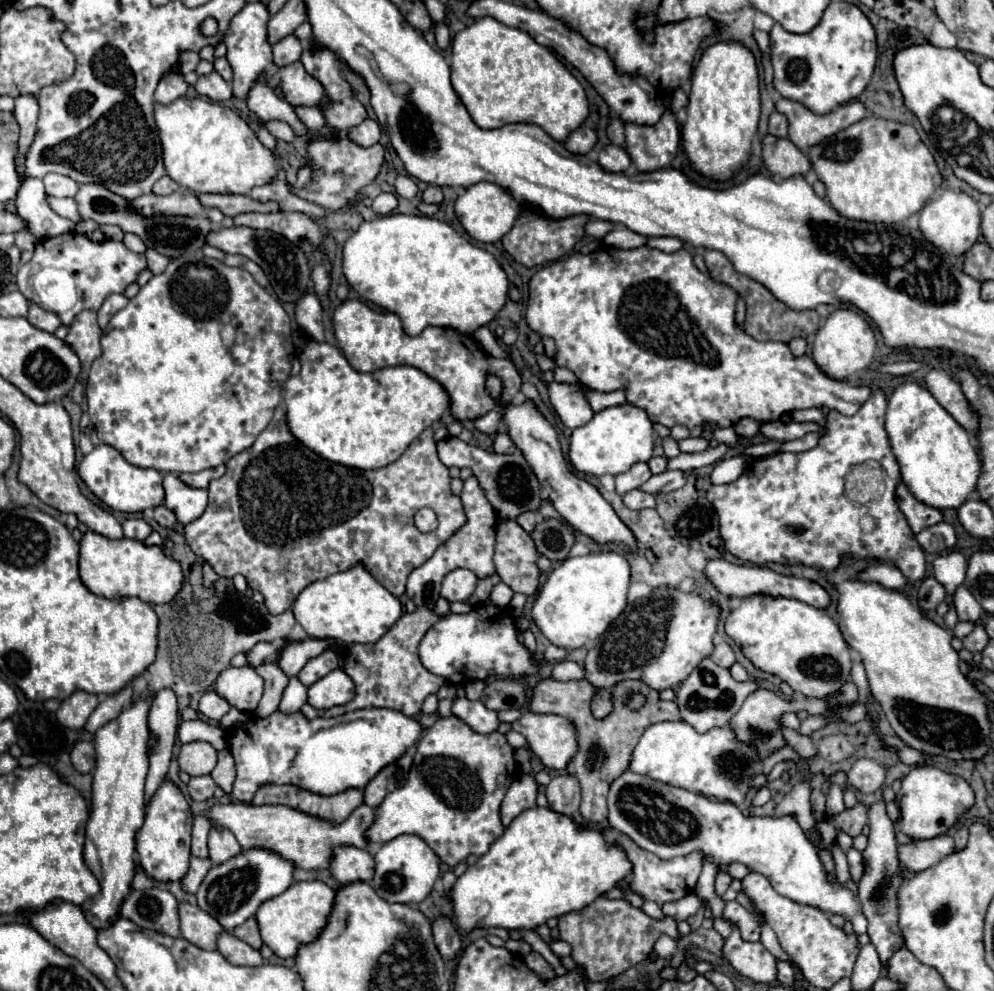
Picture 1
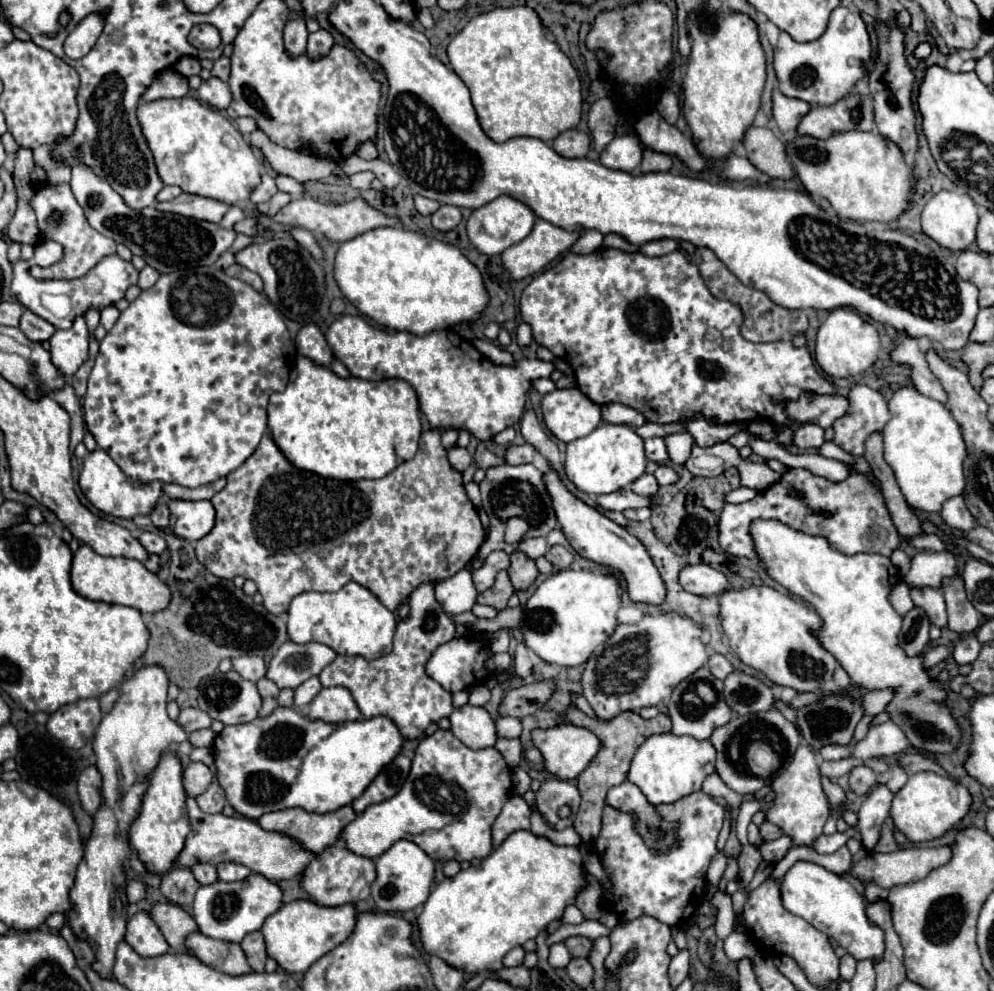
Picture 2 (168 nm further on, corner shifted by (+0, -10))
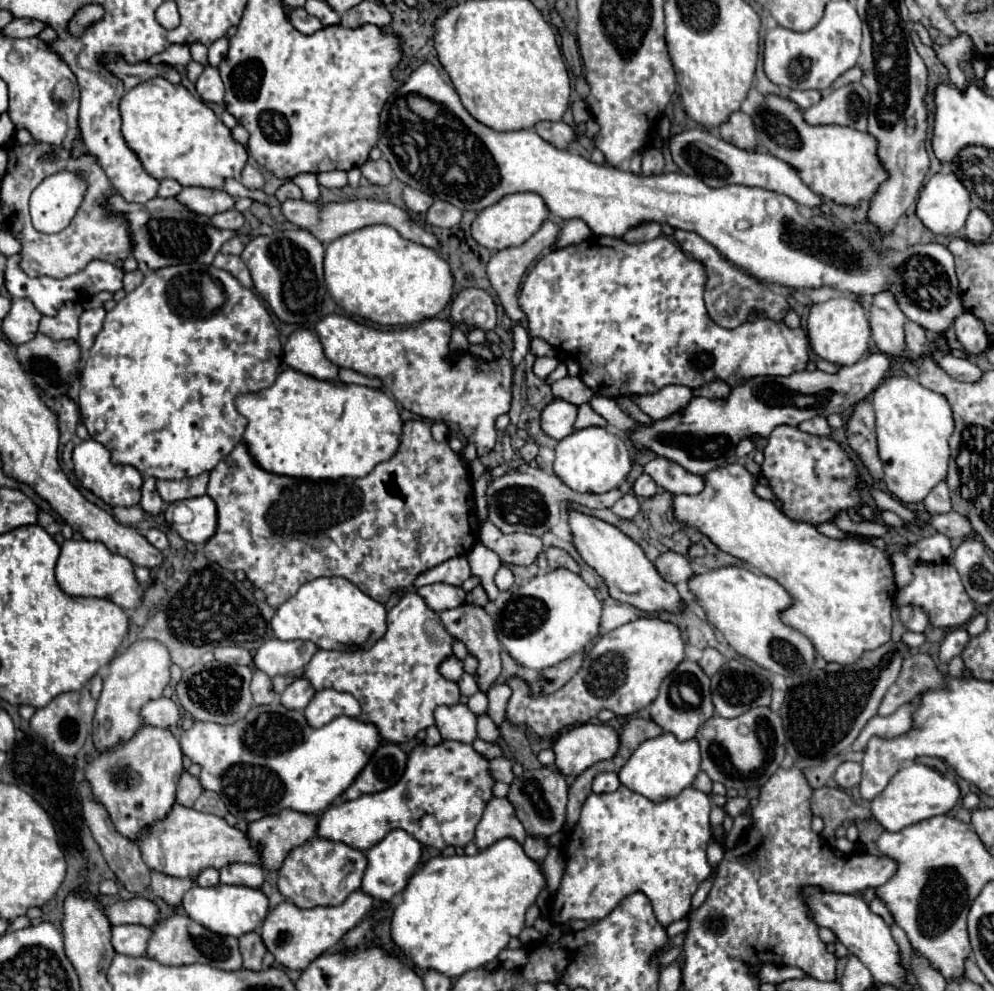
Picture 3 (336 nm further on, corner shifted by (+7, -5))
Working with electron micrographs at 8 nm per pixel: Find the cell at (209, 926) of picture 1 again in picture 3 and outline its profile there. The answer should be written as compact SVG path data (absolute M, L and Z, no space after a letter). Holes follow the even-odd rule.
M135 897L129 901L117 901L115 905L105 907L105 915L109 917L111 925L139 923L139 925L145 925L149 929L155 929L161 921L159 907L145 897Z

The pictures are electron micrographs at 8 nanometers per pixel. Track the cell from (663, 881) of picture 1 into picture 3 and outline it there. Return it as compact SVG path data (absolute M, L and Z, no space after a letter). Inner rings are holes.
M623 785L613 793L591 793L581 809L581 819L573 835L569 835L563 847L567 867L559 891L551 897L551 921L567 923L573 919L605 919L625 897L637 891L649 897L655 917L663 927L677 919L683 919L689 913L691 897L697 891L699 883L705 881L711 873L711 867L707 863L707 841L711 841L713 837L709 827L709 811L709 795L693 787L687 787L677 797L665 799L661 803L653 803Z

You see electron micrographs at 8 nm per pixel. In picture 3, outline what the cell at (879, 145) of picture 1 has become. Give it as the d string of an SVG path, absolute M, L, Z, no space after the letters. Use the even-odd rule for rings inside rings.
M777 95L765 97L765 105L753 117L753 123L757 127L759 143L773 157L791 165L813 193L823 195L837 205L853 207L873 199L879 185L889 177L877 157L877 139L871 133L841 125L807 125L799 107L789 99Z

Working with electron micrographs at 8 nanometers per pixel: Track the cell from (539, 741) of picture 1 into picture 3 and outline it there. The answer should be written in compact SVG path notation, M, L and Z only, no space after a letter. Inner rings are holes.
M591 723L575 725L555 737L555 765L563 775L579 775L593 763L611 759L617 747L619 737L613 727Z

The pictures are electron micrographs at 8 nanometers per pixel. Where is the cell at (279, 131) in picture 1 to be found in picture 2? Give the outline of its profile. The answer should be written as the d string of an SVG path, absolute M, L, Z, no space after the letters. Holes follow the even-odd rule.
M254 130L250 134L250 144L264 152L268 164L272 166L272 170L276 174L290 176L290 178L298 180L300 184L322 180L322 178L330 176L330 172L336 168L336 164L328 162L326 158L322 158L318 162L308 154L294 152L294 150L284 150L282 146L276 146L274 142L268 142L268 136L262 130Z

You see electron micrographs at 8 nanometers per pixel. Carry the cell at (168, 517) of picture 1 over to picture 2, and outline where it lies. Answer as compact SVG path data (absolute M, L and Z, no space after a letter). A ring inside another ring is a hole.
M162 500L154 506L154 510L150 512L150 520L156 528L166 528L168 526L168 520L170 520L170 510L168 510L168 504Z

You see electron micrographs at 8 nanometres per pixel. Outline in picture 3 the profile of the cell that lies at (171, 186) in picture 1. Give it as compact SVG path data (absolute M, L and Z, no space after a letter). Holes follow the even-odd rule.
M163 179L159 183L157 197L175 197L179 191L181 191L181 185L175 179Z

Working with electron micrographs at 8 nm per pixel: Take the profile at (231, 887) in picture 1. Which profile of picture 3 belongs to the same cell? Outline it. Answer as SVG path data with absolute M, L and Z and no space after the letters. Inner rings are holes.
M193 885L183 897L183 907L193 921L205 925L209 931L241 937L243 933L261 929L261 923L269 911L269 899L261 889L251 889L243 885L215 885L215 887Z

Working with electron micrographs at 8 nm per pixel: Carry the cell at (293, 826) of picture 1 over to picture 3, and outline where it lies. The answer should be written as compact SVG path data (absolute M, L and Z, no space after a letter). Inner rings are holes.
M175 803L165 821L153 825L151 831L143 833L137 841L141 847L143 861L149 869L171 875L171 877L191 877L195 879L201 869L225 867L229 863L249 863L261 865L263 847L255 847L249 835L237 827L231 827L223 817L211 813L199 813L191 807Z

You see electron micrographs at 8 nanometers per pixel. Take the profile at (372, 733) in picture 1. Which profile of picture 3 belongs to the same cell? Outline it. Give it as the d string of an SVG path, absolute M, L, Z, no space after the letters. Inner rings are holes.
M257 705L233 725L217 725L195 721L189 731L181 735L181 749L193 763L201 765L199 781L203 789L211 789L221 795L229 813L245 821L257 821L261 815L275 815L281 809L295 809L309 815L321 815L365 767L365 761L373 755L373 749L381 743L381 735L375 725L363 723L353 717L337 717L331 723L313 729L307 725L303 711L285 709L277 705Z

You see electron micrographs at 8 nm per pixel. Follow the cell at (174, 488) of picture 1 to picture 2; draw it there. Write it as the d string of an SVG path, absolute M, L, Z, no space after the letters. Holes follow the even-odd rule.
M168 500L172 512L170 530L190 542L198 542L214 528L216 510L210 500L200 502L184 502L184 500Z

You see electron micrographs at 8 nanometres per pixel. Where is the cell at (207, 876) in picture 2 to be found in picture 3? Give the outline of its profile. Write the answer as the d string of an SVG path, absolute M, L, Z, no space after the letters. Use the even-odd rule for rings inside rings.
M203 869L197 875L197 885L201 887L211 887L211 885L219 885L219 871L217 869Z

